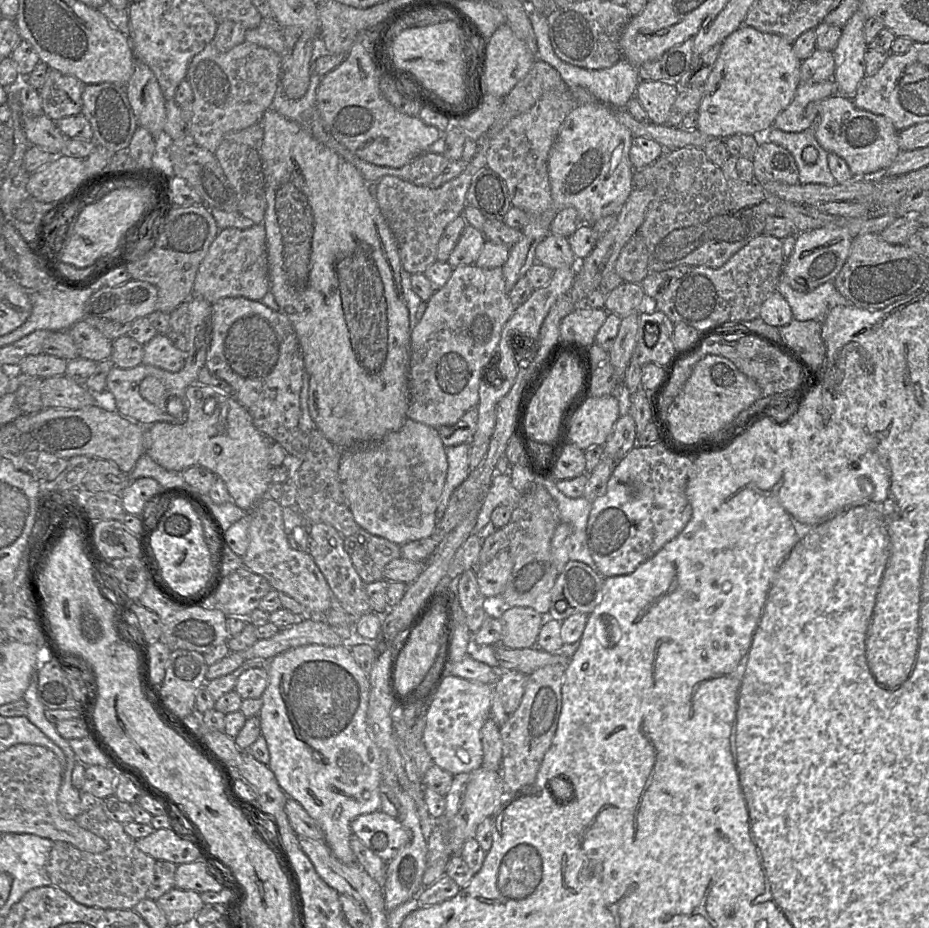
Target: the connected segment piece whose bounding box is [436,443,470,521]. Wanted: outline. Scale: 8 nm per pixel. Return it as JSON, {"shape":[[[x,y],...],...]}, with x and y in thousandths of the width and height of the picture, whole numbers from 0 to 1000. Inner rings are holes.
{"shape":[[[497,477],[492,481],[479,482],[481,492],[481,512],[477,529],[469,548],[469,561],[474,561],[481,548],[482,541],[489,529],[503,516],[505,505],[506,481]]]}

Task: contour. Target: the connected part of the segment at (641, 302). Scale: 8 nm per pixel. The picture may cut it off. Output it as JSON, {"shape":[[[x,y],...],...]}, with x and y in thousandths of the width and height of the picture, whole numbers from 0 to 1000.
{"shape":[[[672,304],[652,319],[650,333],[666,342],[674,342],[684,335],[703,336],[705,322],[695,320],[687,305]]]}

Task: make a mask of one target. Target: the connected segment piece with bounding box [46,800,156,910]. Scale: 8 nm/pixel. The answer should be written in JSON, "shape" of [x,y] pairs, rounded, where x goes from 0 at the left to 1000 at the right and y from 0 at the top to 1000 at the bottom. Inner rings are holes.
{"shape":[[[105,862],[99,872],[89,874],[80,884],[87,892],[112,904],[116,913],[112,918],[98,919],[69,906],[59,906],[50,930],[50,939],[56,954],[94,977],[143,980],[150,971],[157,968],[157,962],[166,949],[168,927],[147,914],[146,906],[135,898],[130,887],[115,880],[110,862]]]}

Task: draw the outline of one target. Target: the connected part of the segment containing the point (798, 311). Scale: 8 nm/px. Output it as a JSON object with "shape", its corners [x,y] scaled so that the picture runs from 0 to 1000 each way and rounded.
{"shape":[[[840,297],[836,314],[849,327],[854,343],[858,346],[877,345],[885,348],[898,331],[918,329],[901,313],[897,303],[888,304],[876,313],[864,316],[855,313],[841,302]]]}

